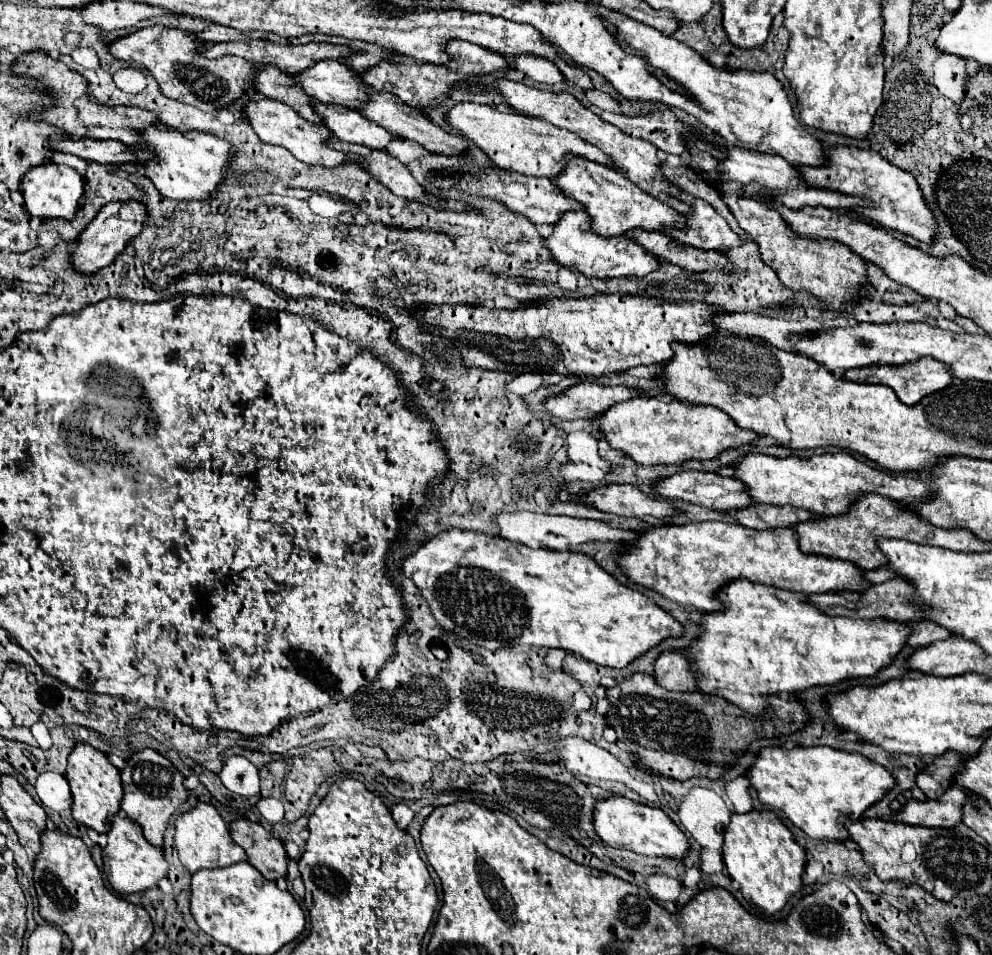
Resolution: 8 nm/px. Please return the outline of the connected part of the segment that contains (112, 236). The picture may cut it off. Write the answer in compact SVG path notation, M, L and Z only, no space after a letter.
M117 201L105 205L79 235L79 247L73 253L75 269L89 275L97 273L103 267L109 267L115 261L115 257L125 249L125 245L129 245L129 241L137 237L137 233L141 233L143 225L145 225L145 205L141 205L139 201L121 201L121 203Z

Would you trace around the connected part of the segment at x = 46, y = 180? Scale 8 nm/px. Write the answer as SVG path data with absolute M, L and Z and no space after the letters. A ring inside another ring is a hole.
M43 163L33 169L29 169L21 181L21 193L25 197L25 209L31 217L61 217L61 219L73 219L79 199L83 195L83 177L69 165L57 165L57 163Z

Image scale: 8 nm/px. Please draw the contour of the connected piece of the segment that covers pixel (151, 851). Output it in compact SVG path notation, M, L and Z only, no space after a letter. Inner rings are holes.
M115 817L111 823L111 829L107 833L107 847L103 849L103 863L105 863L105 875L109 885L117 893L137 893L145 891L149 887L155 887L159 879L167 875L167 863L163 859L163 853L145 841L141 829L127 817Z

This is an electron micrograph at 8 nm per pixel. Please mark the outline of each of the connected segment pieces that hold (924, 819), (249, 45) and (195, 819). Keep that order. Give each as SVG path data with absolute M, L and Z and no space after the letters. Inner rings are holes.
M951 787L939 799L927 799L927 801L909 799L893 817L909 825L949 829L961 823L961 807L965 803L967 803L965 791Z
M249 39L249 41L235 41L235 43L211 43L211 47L201 45L201 53L209 59L217 59L223 55L237 55L255 65L277 65L283 73L299 73L307 67L313 67L321 59L343 59L351 53L351 47L331 45L331 43L307 43L307 45L279 45L267 39Z
M201 801L193 809L189 809L187 813L181 813L175 821L175 829L177 829L175 845L179 849L179 859L189 873L195 873L205 867L207 869L209 867L229 867L233 863L247 859L245 851L231 839L227 823L221 819L217 809L209 803Z

